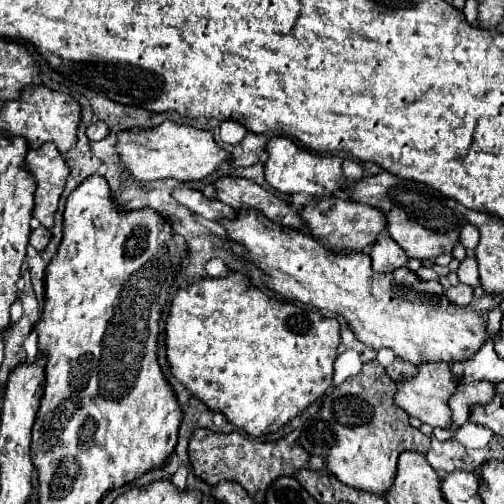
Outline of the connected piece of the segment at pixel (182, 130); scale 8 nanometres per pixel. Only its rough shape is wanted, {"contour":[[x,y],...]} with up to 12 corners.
{"contour":[[172,121],[118,133],[140,181],[200,181],[232,159],[212,131]]}

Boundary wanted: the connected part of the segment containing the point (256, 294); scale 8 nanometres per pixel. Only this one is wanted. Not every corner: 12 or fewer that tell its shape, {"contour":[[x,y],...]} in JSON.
{"contour":[[244,273],[180,289],[174,377],[252,437],[332,387],[340,323]]}

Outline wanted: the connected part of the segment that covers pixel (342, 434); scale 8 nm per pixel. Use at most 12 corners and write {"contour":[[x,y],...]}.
{"contour":[[374,359],[334,387],[298,443],[386,497],[430,435]]}

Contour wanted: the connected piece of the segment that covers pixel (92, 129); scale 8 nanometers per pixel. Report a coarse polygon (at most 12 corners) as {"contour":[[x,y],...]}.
{"contour":[[104,121],[92,123],[86,131],[90,141],[100,141],[110,133]]}

